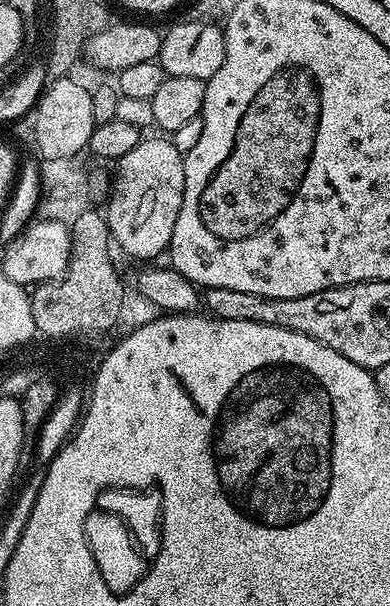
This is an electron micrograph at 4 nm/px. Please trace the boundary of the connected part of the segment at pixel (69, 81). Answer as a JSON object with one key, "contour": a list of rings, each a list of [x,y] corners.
{"contour":[[[74,76],[53,79],[43,89],[42,95],[38,98],[38,105],[32,111],[34,118],[34,146],[38,149],[37,157],[47,162],[64,162],[79,157],[81,150],[85,151],[90,144],[90,137],[96,125],[92,116],[92,93],[85,90]]]}

